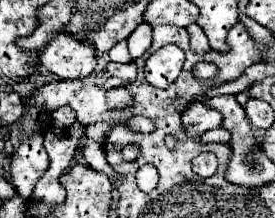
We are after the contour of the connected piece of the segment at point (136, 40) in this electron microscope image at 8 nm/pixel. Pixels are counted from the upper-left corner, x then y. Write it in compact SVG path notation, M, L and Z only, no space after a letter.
M142 23L136 27L136 31L128 37L128 49L132 59L142 57L152 45L152 27L148 23Z

